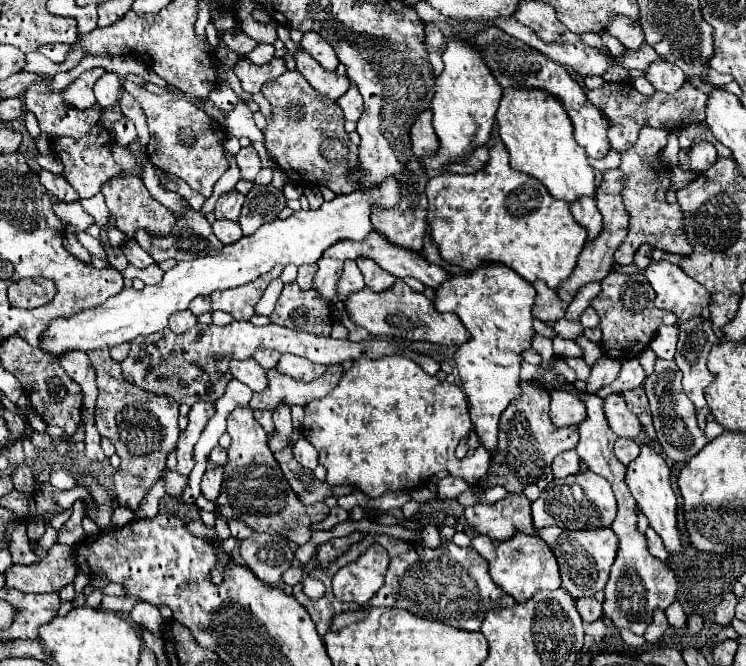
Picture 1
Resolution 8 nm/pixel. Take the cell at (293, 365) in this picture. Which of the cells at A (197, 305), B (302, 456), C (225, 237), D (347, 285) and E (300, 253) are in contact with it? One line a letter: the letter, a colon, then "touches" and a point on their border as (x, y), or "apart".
A: apart
B: apart
C: apart
D: apart
E: apart

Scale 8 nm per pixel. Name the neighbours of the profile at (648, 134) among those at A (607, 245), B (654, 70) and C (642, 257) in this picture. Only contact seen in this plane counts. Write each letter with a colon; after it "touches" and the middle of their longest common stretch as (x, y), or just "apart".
A: touches (626, 212)
B: apart
C: touches (638, 249)

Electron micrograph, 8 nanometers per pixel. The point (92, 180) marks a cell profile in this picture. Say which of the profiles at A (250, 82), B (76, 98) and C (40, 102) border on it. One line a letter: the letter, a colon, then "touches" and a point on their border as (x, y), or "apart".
A: apart
B: apart
C: touches (74, 138)

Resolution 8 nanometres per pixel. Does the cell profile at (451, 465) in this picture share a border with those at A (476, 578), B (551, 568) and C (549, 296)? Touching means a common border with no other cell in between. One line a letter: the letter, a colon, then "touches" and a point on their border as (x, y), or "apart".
A: apart
B: apart
C: apart

